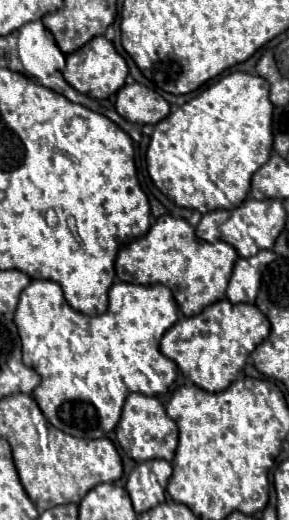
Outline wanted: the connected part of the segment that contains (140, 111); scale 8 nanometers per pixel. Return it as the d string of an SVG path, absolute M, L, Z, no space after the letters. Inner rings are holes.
M125 84L117 92L117 112L133 124L157 124L169 114L169 102L143 84Z

